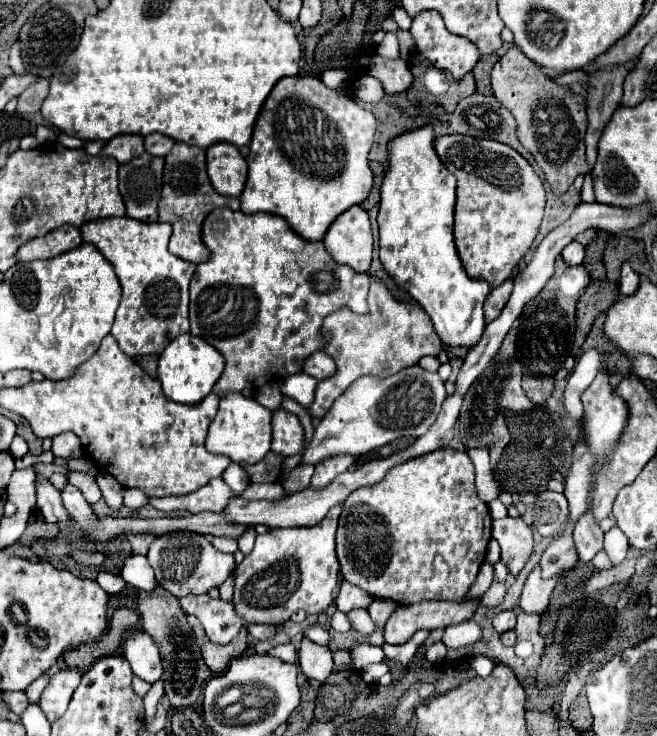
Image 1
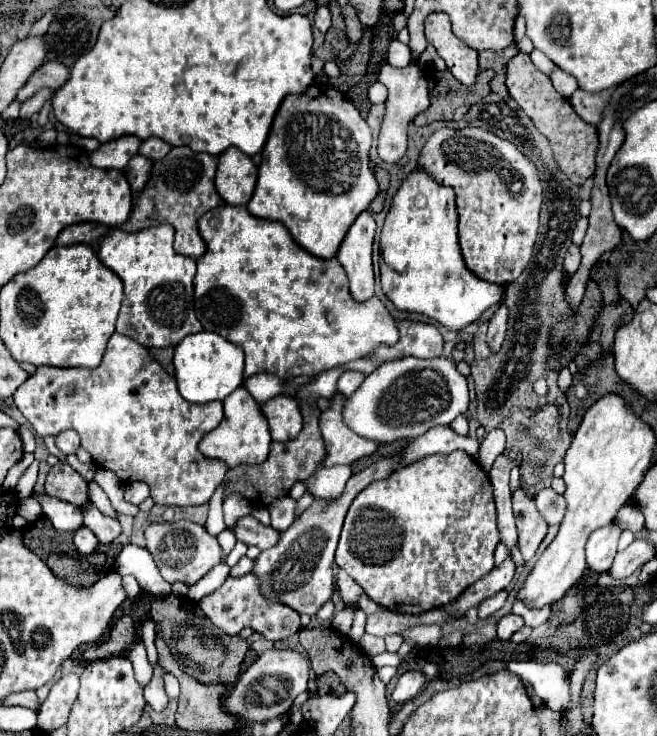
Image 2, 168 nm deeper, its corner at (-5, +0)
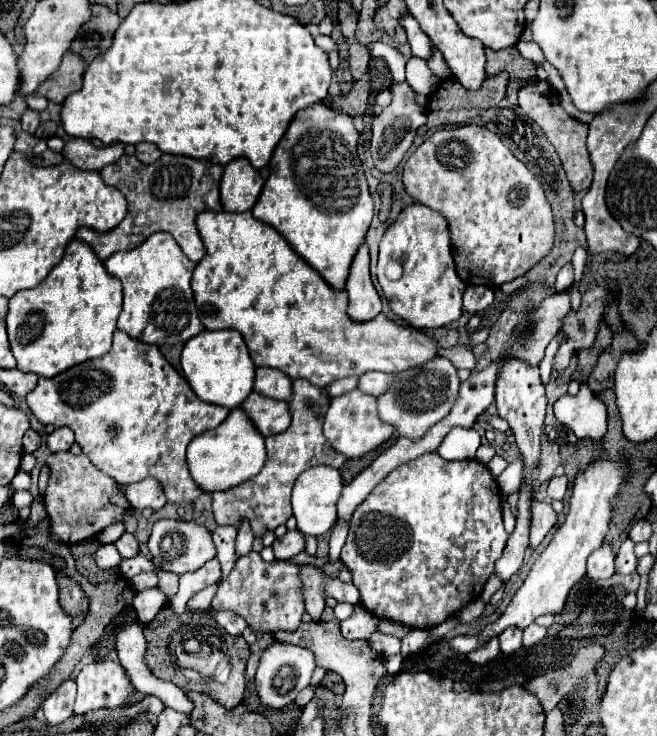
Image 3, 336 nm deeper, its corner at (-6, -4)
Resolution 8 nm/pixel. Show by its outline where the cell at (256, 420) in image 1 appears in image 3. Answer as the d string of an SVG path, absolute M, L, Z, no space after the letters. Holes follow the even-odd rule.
M240 407L230 409L228 417L220 423L220 427L198 435L188 445L188 467L192 479L204 491L222 491L252 479L256 473L260 473L264 461L266 461L264 437Z

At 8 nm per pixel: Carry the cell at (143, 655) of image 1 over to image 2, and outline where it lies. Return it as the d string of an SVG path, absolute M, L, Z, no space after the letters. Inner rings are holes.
M159 665L159 667L155 669L155 677L153 677L151 683L145 687L145 701L147 701L147 705L151 705L151 709L153 709L155 713L165 711L165 707L167 707L167 693L165 693L165 689L163 689L163 679L161 679L163 673L165 673L165 669Z

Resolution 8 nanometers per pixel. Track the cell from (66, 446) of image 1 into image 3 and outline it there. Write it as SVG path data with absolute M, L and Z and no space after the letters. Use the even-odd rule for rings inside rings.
M60 427L60 429L54 429L48 437L46 437L46 445L52 453L58 453L58 451L68 451L74 443L74 433L72 429L68 427Z

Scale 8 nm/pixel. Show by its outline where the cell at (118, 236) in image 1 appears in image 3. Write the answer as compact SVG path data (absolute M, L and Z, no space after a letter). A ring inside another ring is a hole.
M154 233L138 247L114 253L104 261L104 267L122 281L124 309L118 317L118 329L132 335L132 339L148 345L164 345L170 339L170 345L176 345L186 343L204 329L190 289L196 263L182 253L170 233Z

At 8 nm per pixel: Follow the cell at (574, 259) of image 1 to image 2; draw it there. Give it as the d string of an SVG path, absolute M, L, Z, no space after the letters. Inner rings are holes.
M571 245L571 249L567 249L567 255L565 255L565 271L573 275L579 269L579 263L581 263L581 251L577 245Z

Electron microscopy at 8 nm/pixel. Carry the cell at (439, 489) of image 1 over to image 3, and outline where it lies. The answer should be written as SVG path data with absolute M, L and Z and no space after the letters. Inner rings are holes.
M426 453L424 457L418 457L416 461L410 461L406 465L402 465L400 469L392 471L390 477L386 477L354 511L352 519L350 519L350 529L348 529L348 537L346 543L342 547L342 563L350 569L354 585L360 589L360 601L362 605L374 613L376 617L386 617L392 621L402 621L410 627L418 627L418 629L430 629L436 623L446 621L450 615L454 615L458 609L462 609L466 603L470 603L472 599L476 599L482 593L484 583L488 581L488 577L494 571L494 563L500 559L504 545L506 545L506 531L502 525L502 495L500 495L500 487L496 483L496 479L492 477L492 473L488 473L486 465L482 465L476 459L466 459L466 461L446 461L442 459L438 453Z

